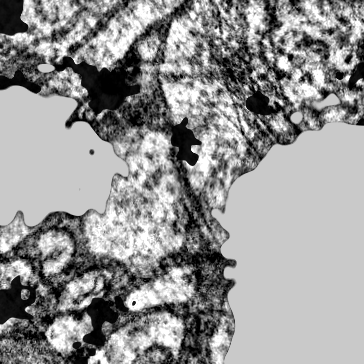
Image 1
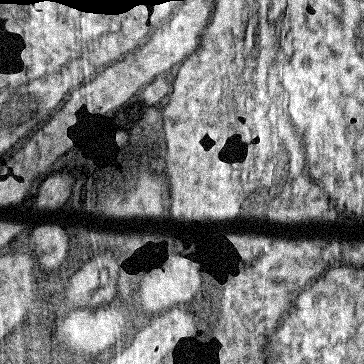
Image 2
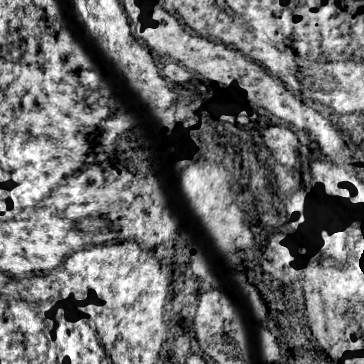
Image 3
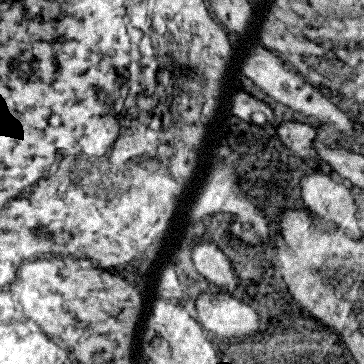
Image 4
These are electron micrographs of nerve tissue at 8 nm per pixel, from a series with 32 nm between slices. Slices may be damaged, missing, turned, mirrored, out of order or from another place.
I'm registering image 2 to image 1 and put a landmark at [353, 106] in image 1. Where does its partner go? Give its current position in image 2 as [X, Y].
[350, 91]

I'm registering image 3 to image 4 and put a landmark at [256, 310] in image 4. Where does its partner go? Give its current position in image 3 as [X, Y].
[276, 339]

